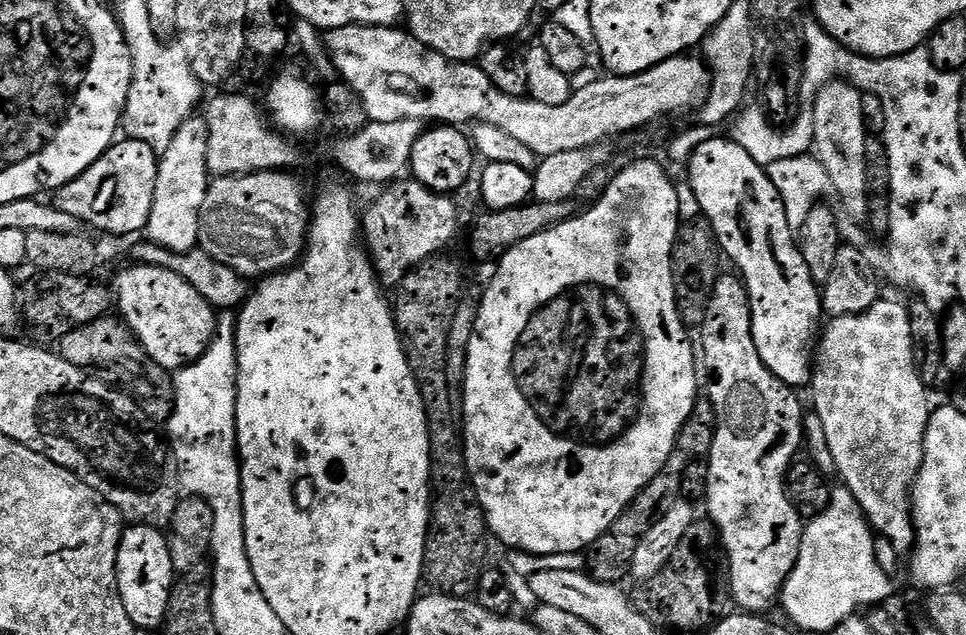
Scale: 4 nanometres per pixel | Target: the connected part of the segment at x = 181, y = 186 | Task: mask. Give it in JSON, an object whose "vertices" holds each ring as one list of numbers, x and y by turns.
{"vertices":[[193,118,183,124,170,142,170,146,159,157,158,186,154,190,154,206,146,236,151,243,158,244,174,253,193,251,200,243,200,211,210,183,208,171,208,126,203,119]]}

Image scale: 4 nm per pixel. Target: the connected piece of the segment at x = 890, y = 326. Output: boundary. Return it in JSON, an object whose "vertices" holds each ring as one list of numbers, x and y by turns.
{"vertices":[[881,298,877,300,874,306,870,306,870,310,866,310,862,314,834,316,823,325,822,335,819,337,814,357,812,382,810,385,812,400,816,403,814,415,822,418,822,430,826,430,826,442,828,443,830,454,834,458,835,475,837,477,841,476,844,479,841,480,843,487,848,488,850,494,854,494,858,506,864,511,864,515,868,517,873,533,879,539,888,540,890,546,894,546,894,550,898,550,901,554,911,553,916,542,916,528,912,524,912,483,916,481,916,475,922,466,922,458,924,457,924,435,926,434,926,426,930,415,927,391,929,392,929,389,926,387,924,379,918,374,916,363,914,362,914,350,912,349,912,339,910,338,910,318,908,317,907,307,903,303,899,304,896,300]]}

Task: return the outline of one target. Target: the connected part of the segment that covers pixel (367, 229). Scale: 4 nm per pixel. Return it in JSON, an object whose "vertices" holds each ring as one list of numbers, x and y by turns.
{"vertices":[[411,178,381,192,384,193,369,206,368,213,363,213,362,240,381,285,396,286,412,269,443,253,440,251,456,236,460,216,451,195,432,192]]}

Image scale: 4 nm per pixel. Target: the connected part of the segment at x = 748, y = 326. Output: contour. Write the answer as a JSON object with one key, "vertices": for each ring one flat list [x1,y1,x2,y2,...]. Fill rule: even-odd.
{"vertices":[[721,275,717,279,714,290,712,291,712,297,710,298,710,306,706,310,706,318,702,327,699,329,699,332,701,331,700,340,698,336,698,344,702,349,702,368,703,371,704,368,708,371,708,380,706,376,706,392,708,388,706,399,710,407,716,411,716,436,712,439,712,448,708,451,706,457,706,463,708,463,708,515,706,516,715,529,719,547,726,557,727,585,734,604,737,604,741,608,741,610,739,609,741,613,764,612,771,604,775,605,779,601,780,592,784,588,784,583,787,582,789,574,791,574,798,562,802,521,800,515,794,510,792,503,788,501,788,495,784,489,784,478,788,474,788,468,797,459,798,453,796,451,802,448,804,444,804,417,806,415,806,409,800,405,800,400,796,397,799,395,793,389,786,387,777,376,770,374,770,370,764,365,762,358,758,358,758,350,754,346,754,334,752,333,752,311,750,310,748,289,744,287,743,279,739,275,731,275]]}

